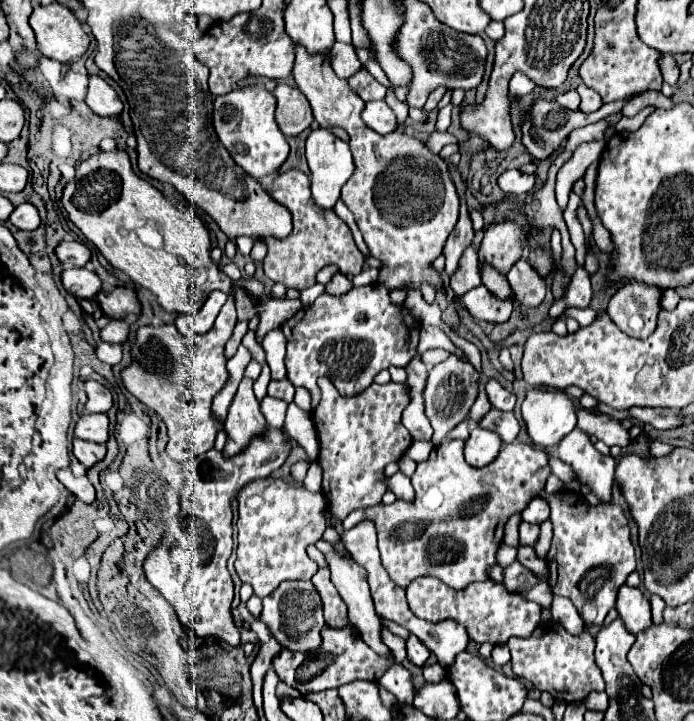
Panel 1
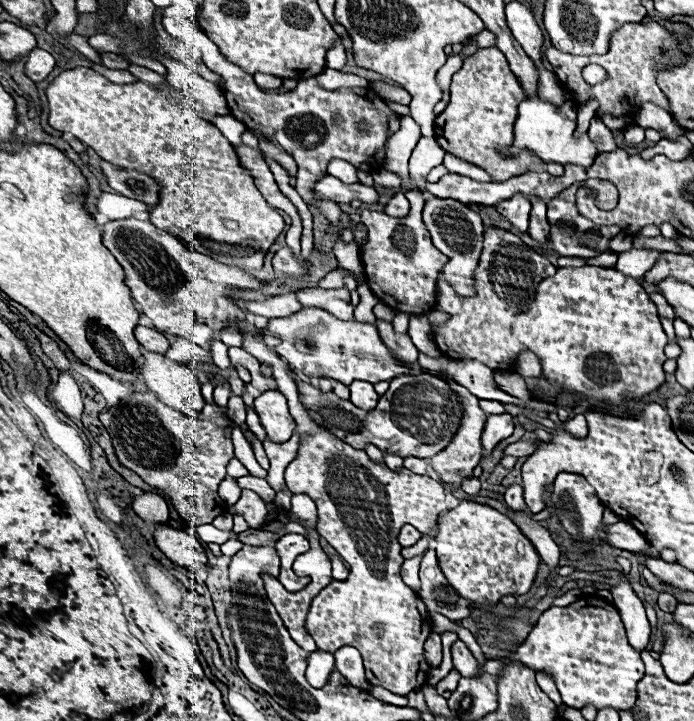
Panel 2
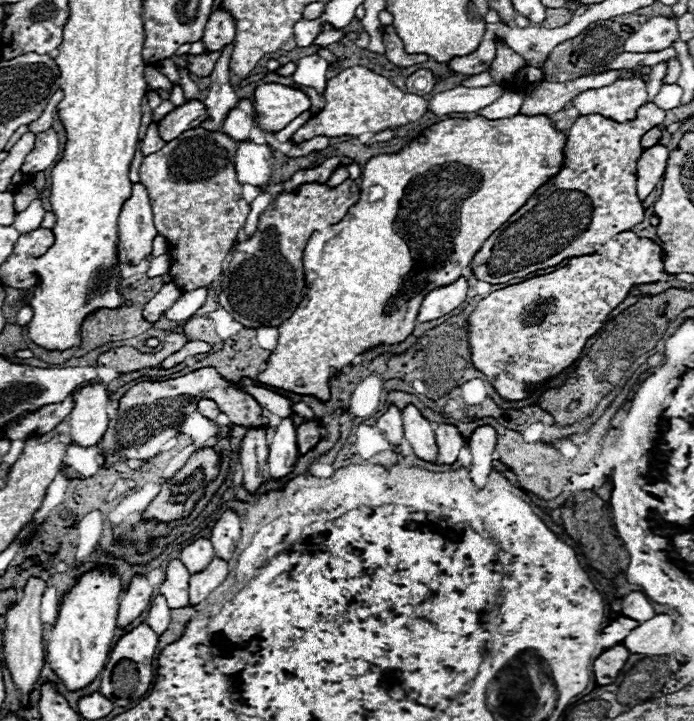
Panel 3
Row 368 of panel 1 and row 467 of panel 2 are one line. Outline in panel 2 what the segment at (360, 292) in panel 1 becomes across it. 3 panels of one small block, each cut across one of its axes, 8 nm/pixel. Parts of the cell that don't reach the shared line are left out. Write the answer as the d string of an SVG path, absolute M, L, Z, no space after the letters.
M238 322L244 334L242 348L256 356L262 364L274 368L278 390L288 398L290 414L294 416L302 436L296 460L286 468L286 486L294 494L308 494L318 506L318 534L348 562L350 576L344 582L332 582L320 592L308 610L306 628L316 640L318 650L336 652L342 646L354 646L364 658L366 678L374 686L382 686L398 696L418 690L432 670L424 660L424 642L432 632L430 618L422 600L400 578L400 544L396 536L404 524L428 532L438 514L446 510L446 490L430 476L418 476L402 470L392 472L374 464L364 450L354 450L350 444L328 436L306 412L298 400L298 388L284 360L274 354L264 342L258 328L248 322Z

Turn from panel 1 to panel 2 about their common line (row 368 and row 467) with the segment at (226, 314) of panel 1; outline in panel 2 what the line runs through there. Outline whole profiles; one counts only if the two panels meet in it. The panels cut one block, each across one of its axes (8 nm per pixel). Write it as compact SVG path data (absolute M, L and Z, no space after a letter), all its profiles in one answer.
M132 392L128 398L120 400L116 406L104 410L98 414L100 422L112 436L112 444L116 448L118 460L124 468L136 472L146 484L152 488L160 490L164 496L170 498L178 514L192 526L200 524L210 524L216 516L222 516L228 506L226 502L218 496L218 486L226 478L226 466L234 458L234 448L232 448L232 420L226 418L224 410L216 404L204 404L204 408L198 414L198 426L200 422L212 422L218 428L196 428L192 418L184 416L182 412L166 406L156 398L156 394L148 392Z

